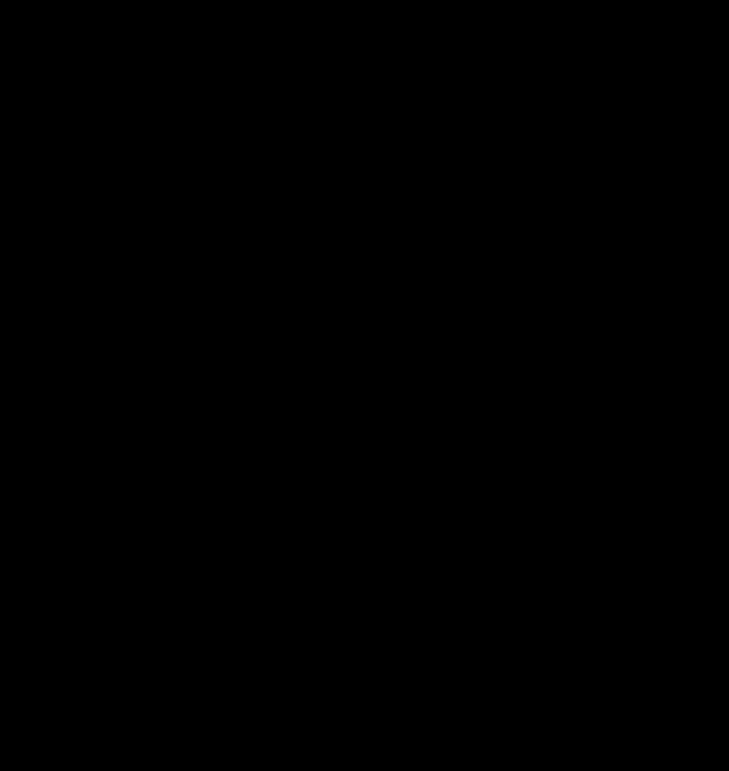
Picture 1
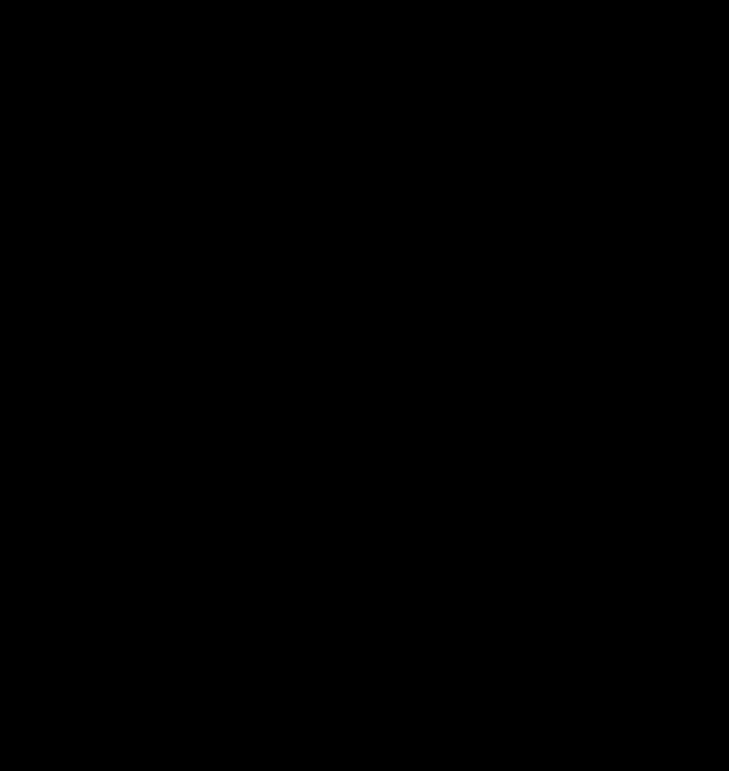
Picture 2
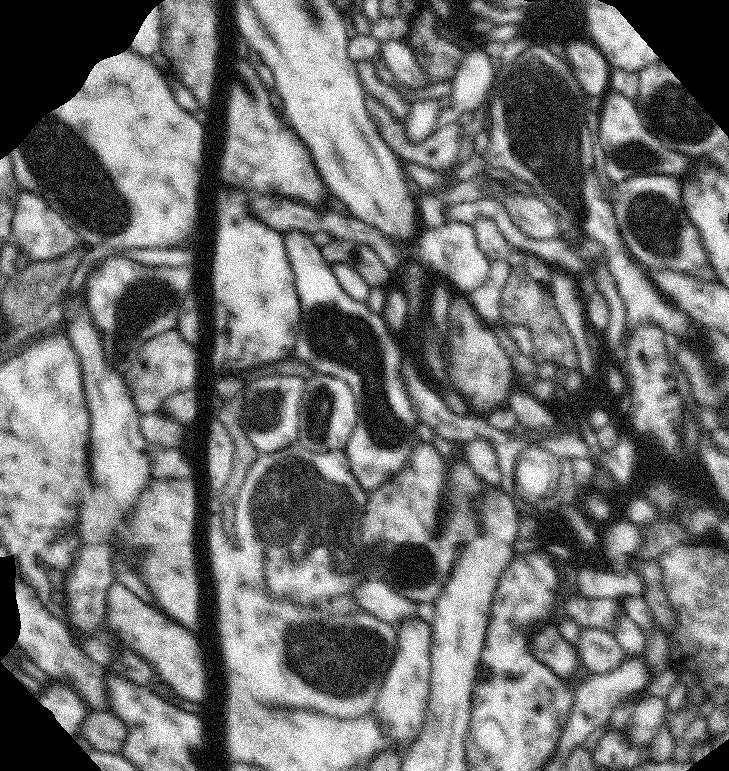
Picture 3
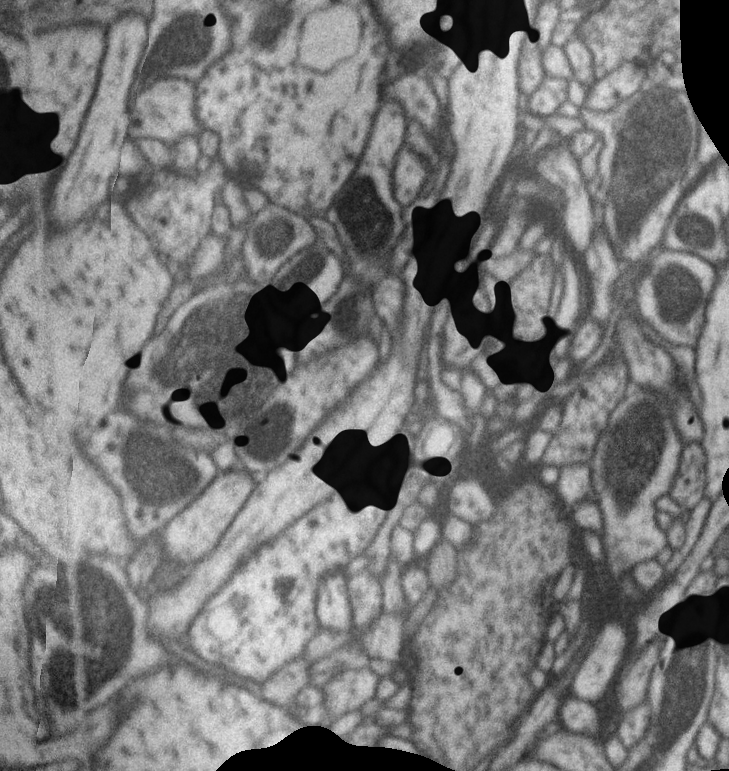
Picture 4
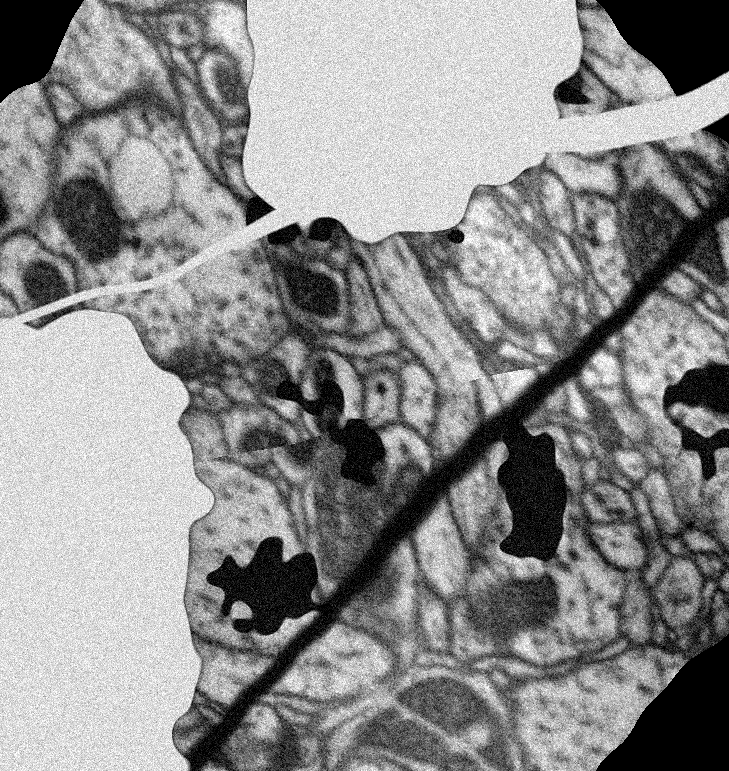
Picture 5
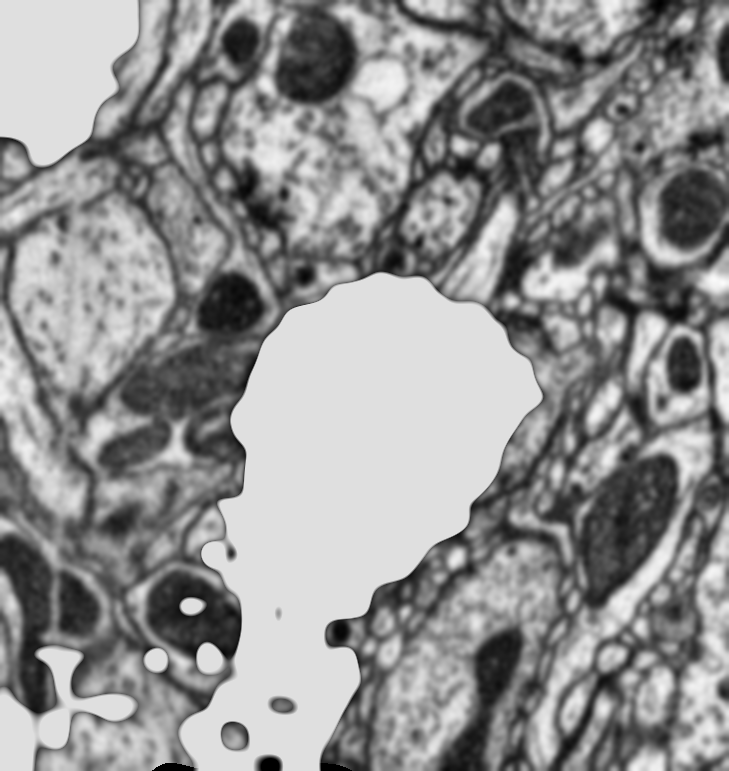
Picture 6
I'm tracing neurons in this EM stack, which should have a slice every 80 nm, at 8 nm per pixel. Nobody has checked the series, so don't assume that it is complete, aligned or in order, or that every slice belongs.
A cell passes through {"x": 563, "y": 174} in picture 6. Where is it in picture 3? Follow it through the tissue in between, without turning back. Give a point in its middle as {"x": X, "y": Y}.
{"x": 421, "y": 124}

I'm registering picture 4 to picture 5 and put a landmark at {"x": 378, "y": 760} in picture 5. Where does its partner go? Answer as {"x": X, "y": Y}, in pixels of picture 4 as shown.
{"x": 14, "y": 605}

